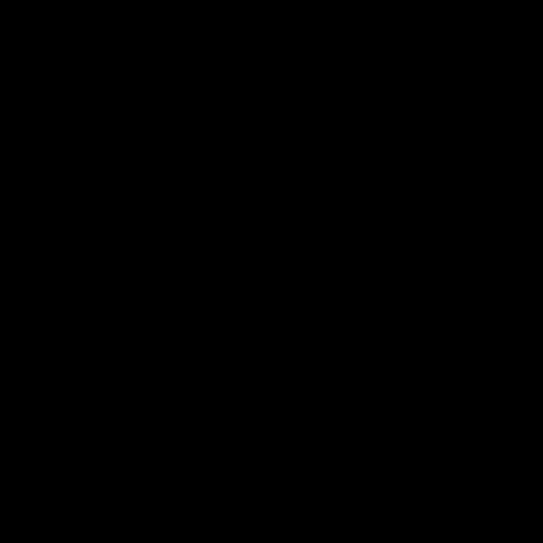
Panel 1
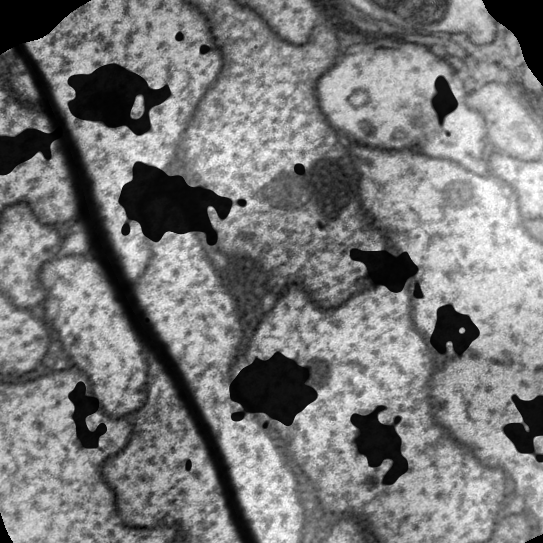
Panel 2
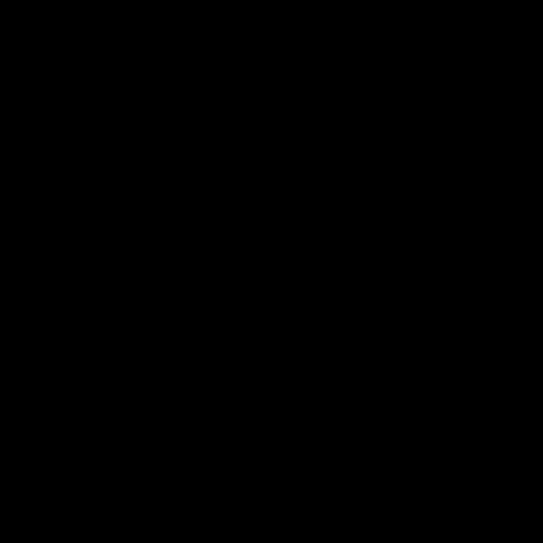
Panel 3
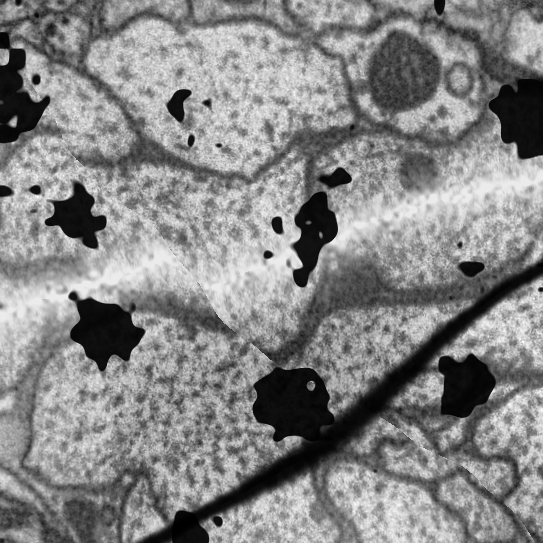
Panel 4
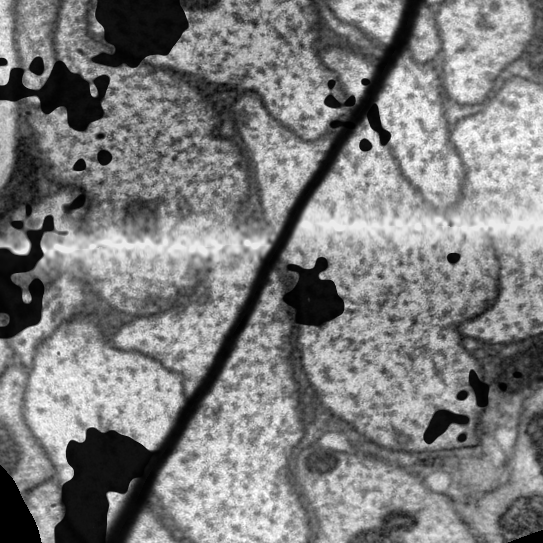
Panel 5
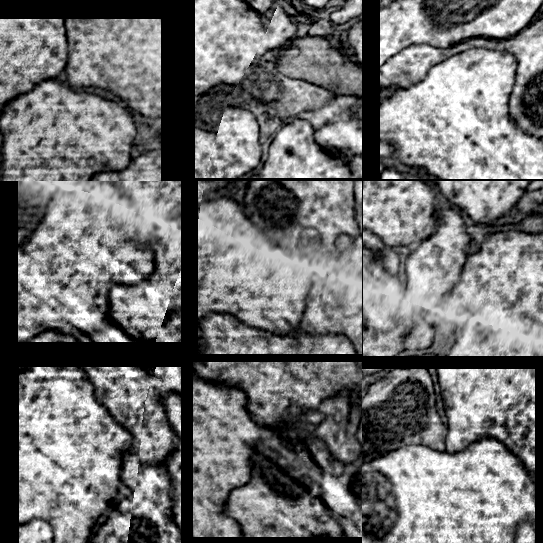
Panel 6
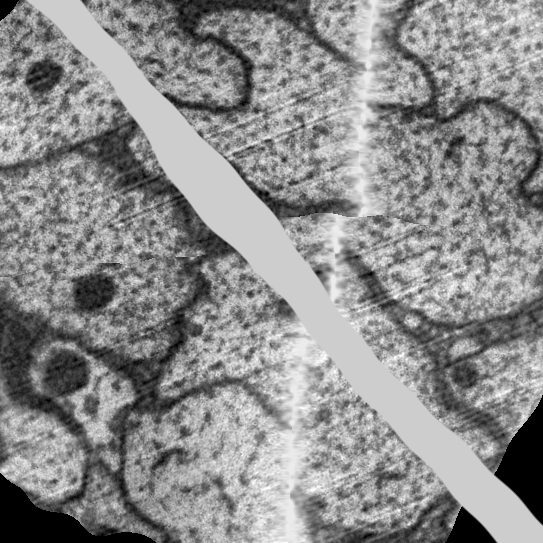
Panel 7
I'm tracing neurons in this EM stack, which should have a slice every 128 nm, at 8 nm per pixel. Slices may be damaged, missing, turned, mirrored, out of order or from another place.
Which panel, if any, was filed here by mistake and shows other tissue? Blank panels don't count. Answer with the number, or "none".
6

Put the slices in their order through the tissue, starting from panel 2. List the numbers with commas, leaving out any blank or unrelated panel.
2, 4, 5, 7

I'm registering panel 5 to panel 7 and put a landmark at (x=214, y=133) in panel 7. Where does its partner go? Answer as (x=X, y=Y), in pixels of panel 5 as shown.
(x=258, y=143)

